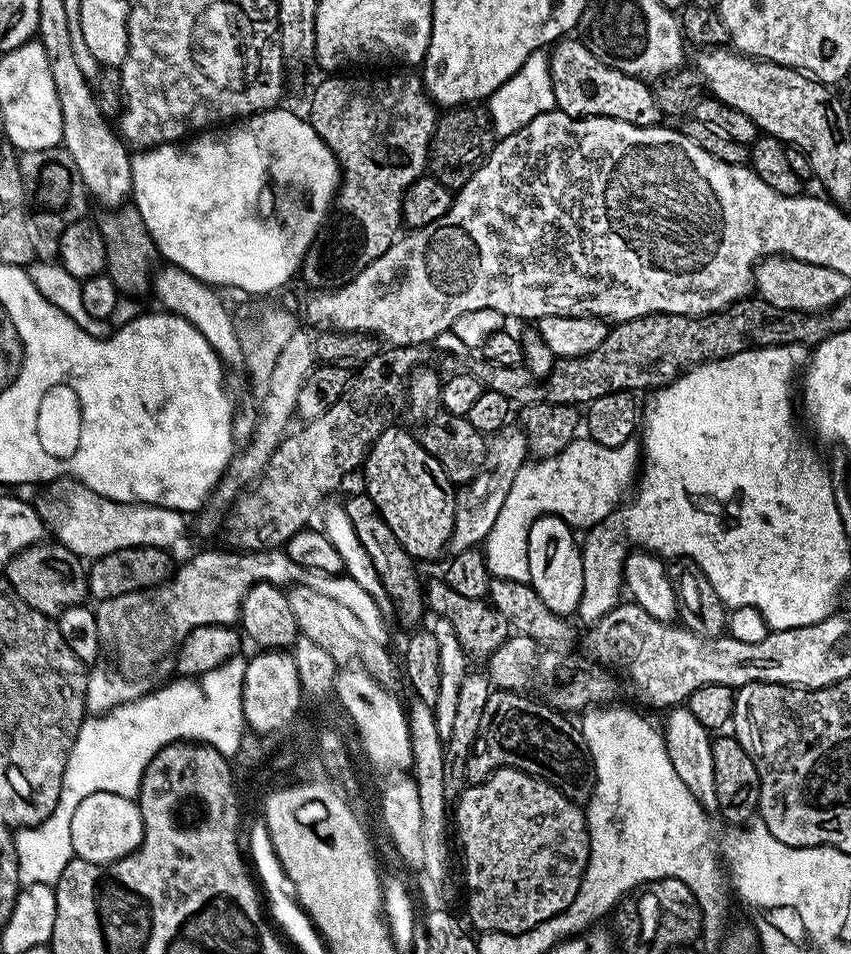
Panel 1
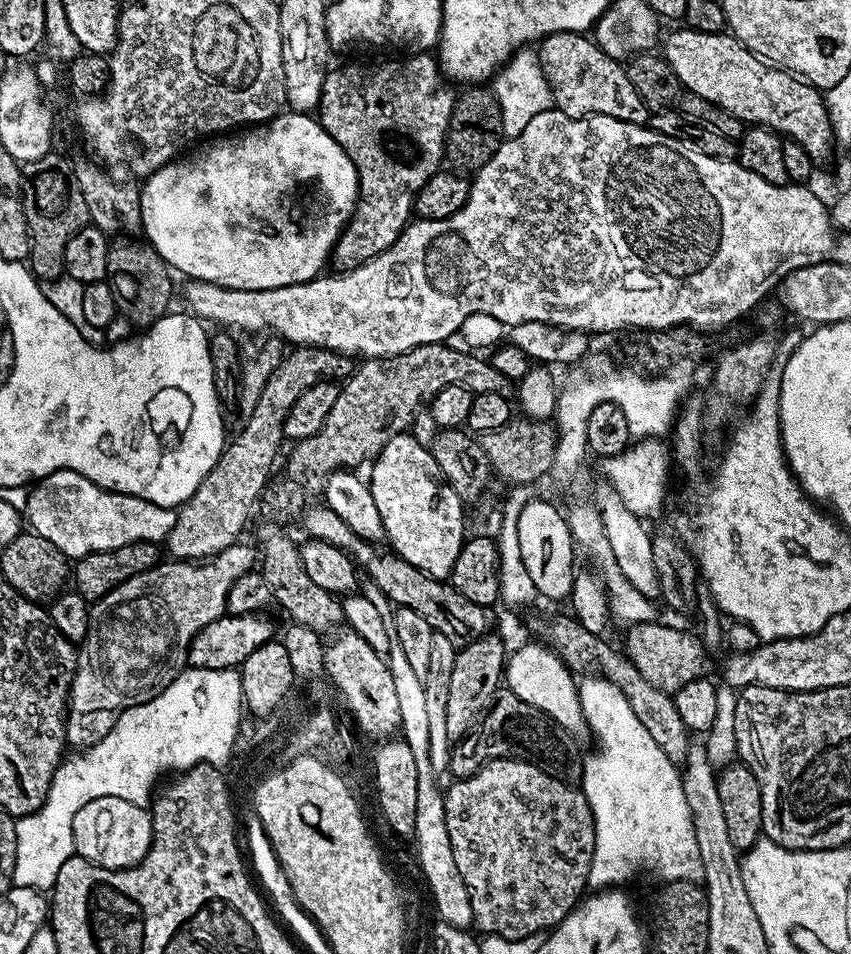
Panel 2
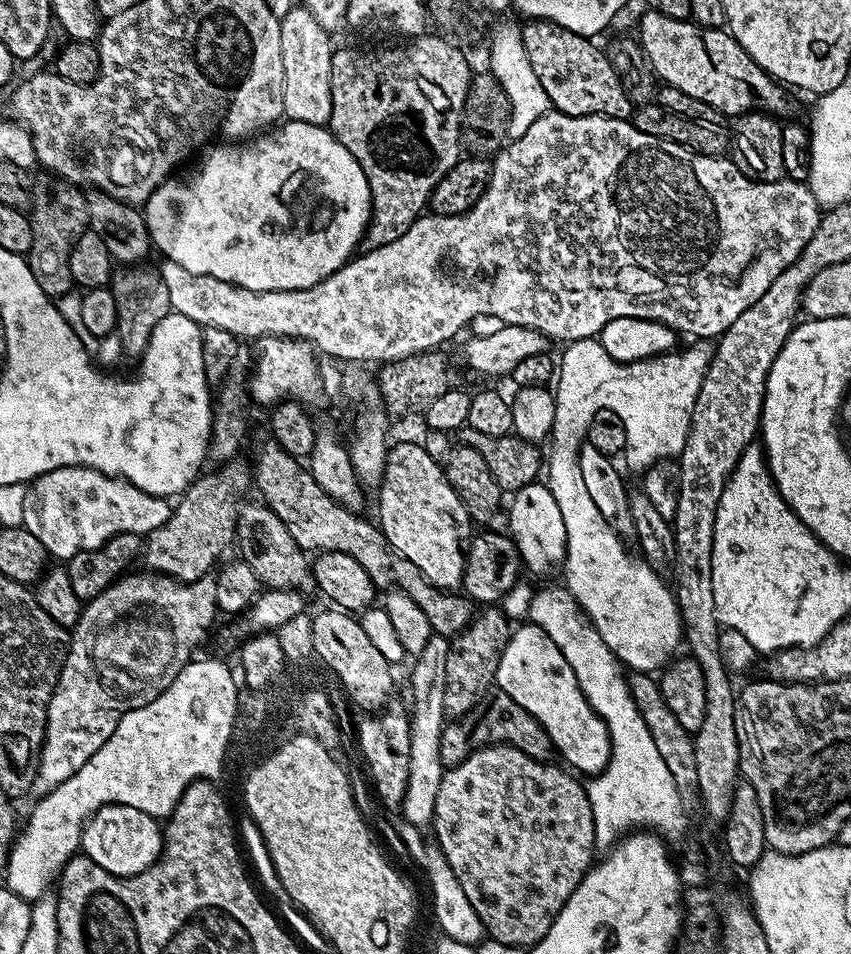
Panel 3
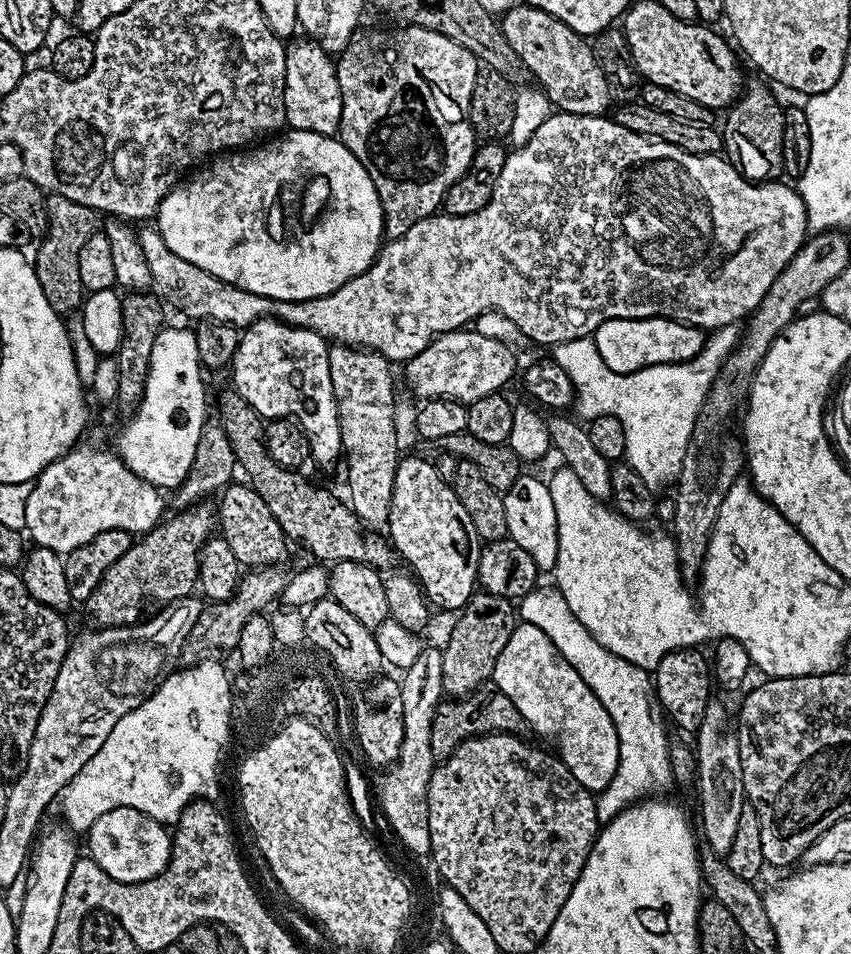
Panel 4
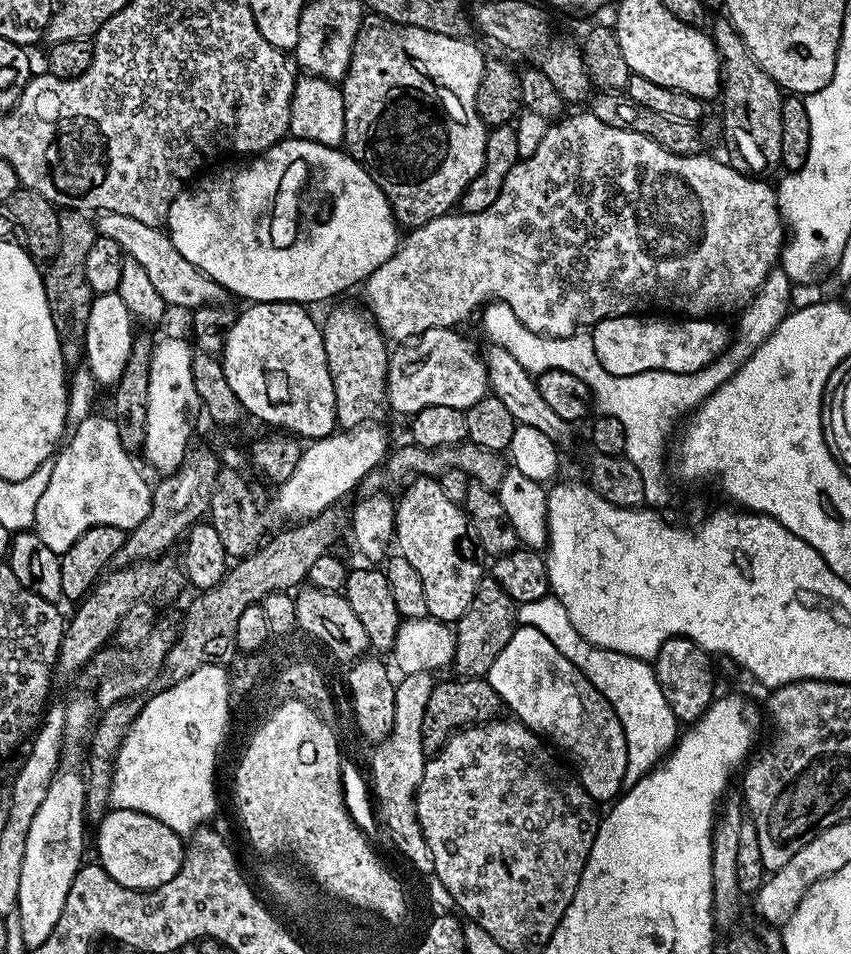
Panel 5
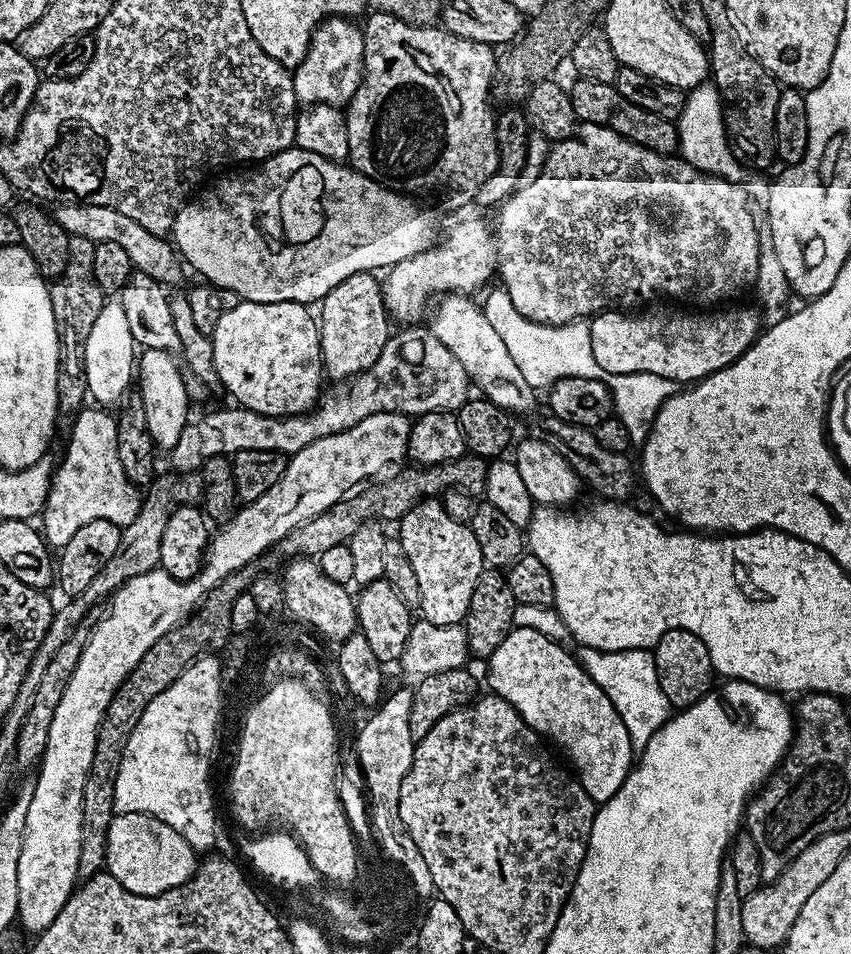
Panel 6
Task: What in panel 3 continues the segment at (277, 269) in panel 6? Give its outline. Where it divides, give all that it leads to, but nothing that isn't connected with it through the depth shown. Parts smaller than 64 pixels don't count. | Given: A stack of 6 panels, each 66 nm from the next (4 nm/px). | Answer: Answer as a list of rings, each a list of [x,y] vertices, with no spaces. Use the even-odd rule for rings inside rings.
[[[288,120],[273,127],[267,134],[257,135],[247,142],[213,143],[199,153],[199,160],[200,165],[190,169],[184,177],[180,177],[180,174],[173,174],[160,183],[154,190],[154,194],[150,194],[148,203],[142,208],[144,221],[148,223],[148,233],[152,236],[155,251],[165,252],[163,255],[167,259],[178,262],[178,266],[183,266],[194,274],[210,274],[210,278],[222,278],[222,282],[230,282],[246,290],[258,290],[259,292],[306,290],[330,278],[342,265],[353,259],[357,251],[355,248],[365,239],[368,219],[372,216],[372,195],[370,186],[366,182],[366,174],[362,174],[362,166],[358,166],[354,154],[350,154],[350,150],[346,150],[346,146],[342,146],[342,142],[338,142],[327,127]]]

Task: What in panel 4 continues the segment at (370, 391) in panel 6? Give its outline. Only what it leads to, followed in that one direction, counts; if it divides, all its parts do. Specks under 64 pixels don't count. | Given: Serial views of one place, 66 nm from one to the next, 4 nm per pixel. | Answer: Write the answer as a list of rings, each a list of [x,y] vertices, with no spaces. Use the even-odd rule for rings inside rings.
[[[475,330],[443,332],[441,336],[428,343],[426,350],[406,361],[403,365],[404,380],[408,383],[409,390],[420,396],[421,401],[459,400],[466,405],[482,402],[488,396],[497,395],[501,391],[500,387],[511,378],[512,371],[516,368],[516,356],[508,348],[511,347],[505,341],[486,338],[486,334]]]

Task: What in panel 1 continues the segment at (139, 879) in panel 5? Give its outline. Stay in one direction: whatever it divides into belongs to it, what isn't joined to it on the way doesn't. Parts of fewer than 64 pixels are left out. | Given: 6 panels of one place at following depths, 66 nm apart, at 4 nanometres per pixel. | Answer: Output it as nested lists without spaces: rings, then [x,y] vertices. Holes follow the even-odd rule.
[[[99,792],[78,802],[70,822],[70,842],[77,857],[91,864],[112,864],[131,854],[142,842],[144,823],[140,805],[131,796]]]

